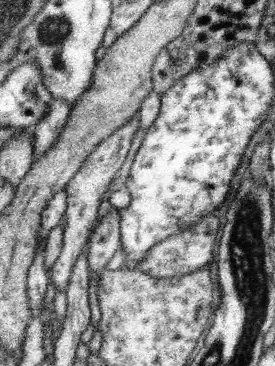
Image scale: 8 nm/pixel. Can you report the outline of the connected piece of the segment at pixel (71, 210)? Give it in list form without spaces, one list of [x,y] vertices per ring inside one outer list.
[[[138,114],[131,117],[115,134],[104,139],[98,146],[95,147],[93,153],[87,158],[79,173],[71,179],[67,184],[66,194],[67,212],[64,215],[66,225],[64,227],[64,244],[62,252],[56,263],[52,267],[49,276],[52,283],[58,292],[65,292],[68,287],[68,282],[71,281],[71,276],[74,274],[75,264],[82,257],[84,247],[88,247],[88,239],[91,238],[92,226],[98,218],[98,208],[103,201],[104,193],[106,193],[110,185],[113,183],[114,175],[118,173],[120,167],[126,159],[128,150],[134,134],[139,129],[140,120]]]

